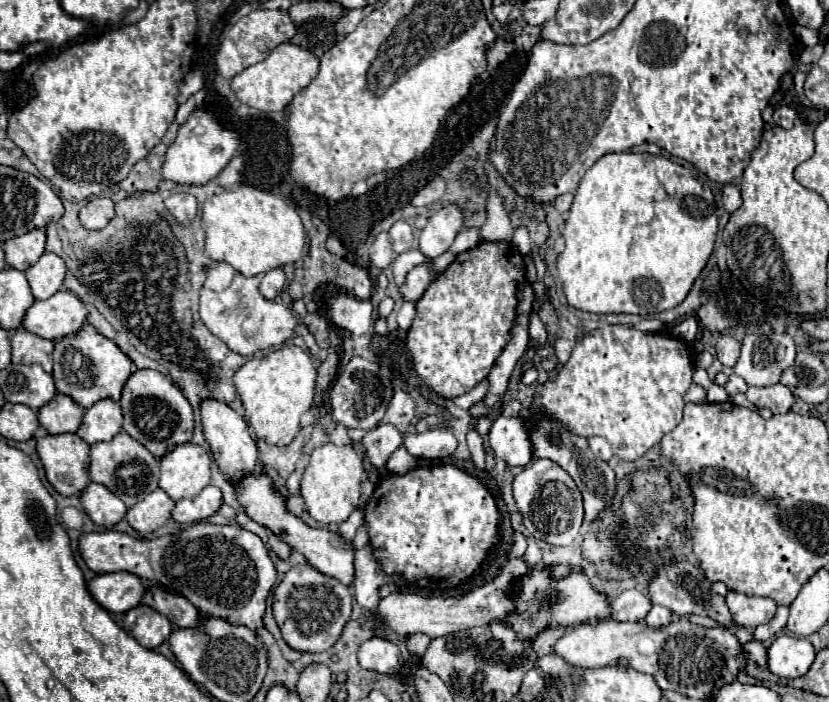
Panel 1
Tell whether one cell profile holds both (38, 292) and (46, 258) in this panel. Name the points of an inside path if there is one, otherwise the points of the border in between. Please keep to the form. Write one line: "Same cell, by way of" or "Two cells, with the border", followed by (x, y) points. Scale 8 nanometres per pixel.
Same cell, by way of (43, 275)

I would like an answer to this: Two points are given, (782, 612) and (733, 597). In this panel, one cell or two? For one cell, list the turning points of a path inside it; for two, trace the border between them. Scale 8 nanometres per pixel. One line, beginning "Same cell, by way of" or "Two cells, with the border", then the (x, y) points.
Two cells, with the border (752, 630), (755, 627), (758, 627), (759, 625), (764, 625), (765, 623), (768, 623), (775, 616), (778, 606)

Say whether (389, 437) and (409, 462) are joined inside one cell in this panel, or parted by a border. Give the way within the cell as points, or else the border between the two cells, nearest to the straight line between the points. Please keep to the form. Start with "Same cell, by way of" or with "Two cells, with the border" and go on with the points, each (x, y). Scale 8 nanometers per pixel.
Two cells, with the border (385, 471), (389, 457), (401, 445), (404, 444)

